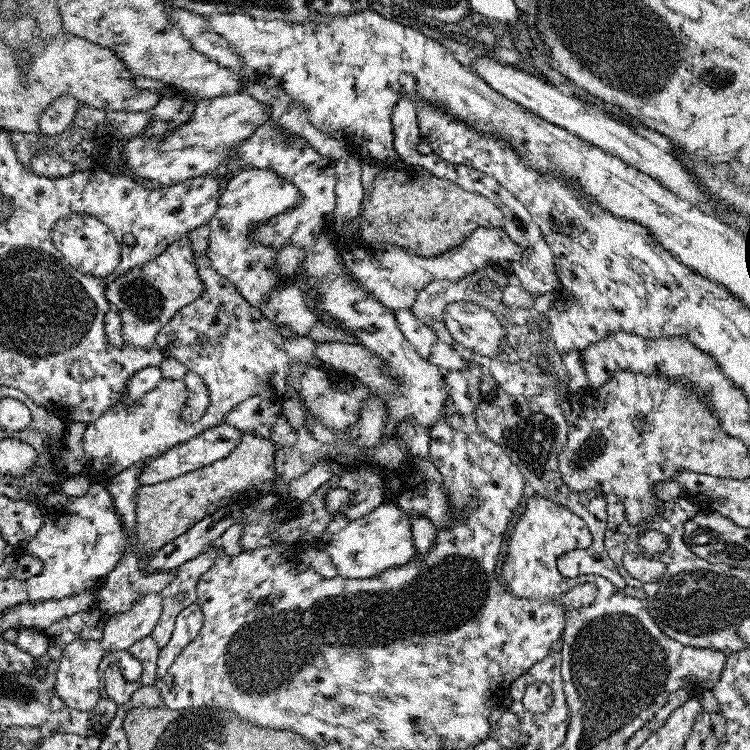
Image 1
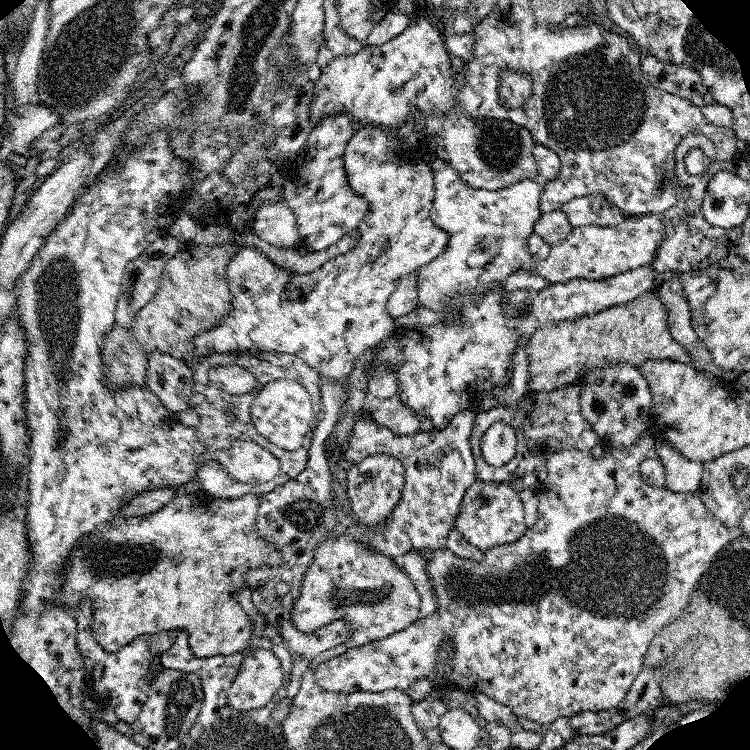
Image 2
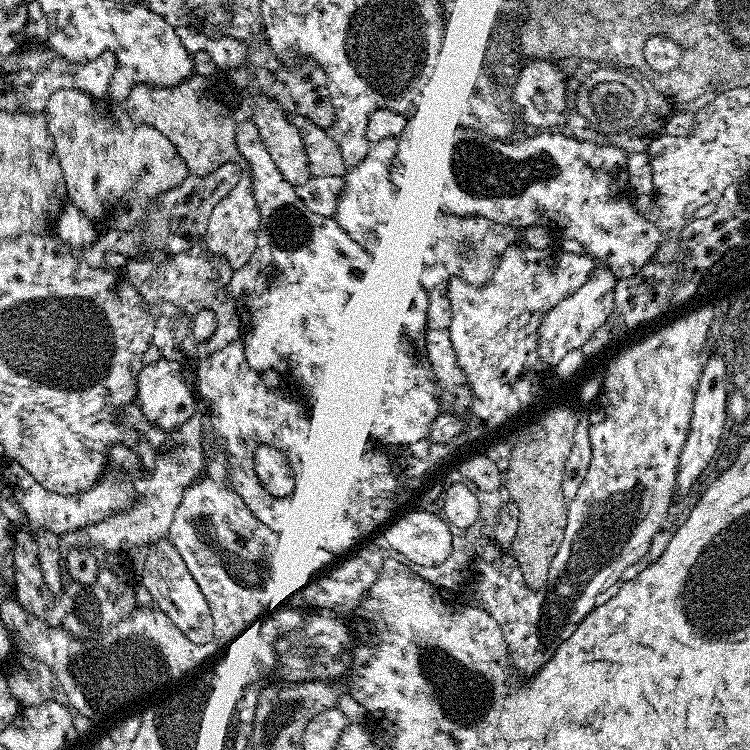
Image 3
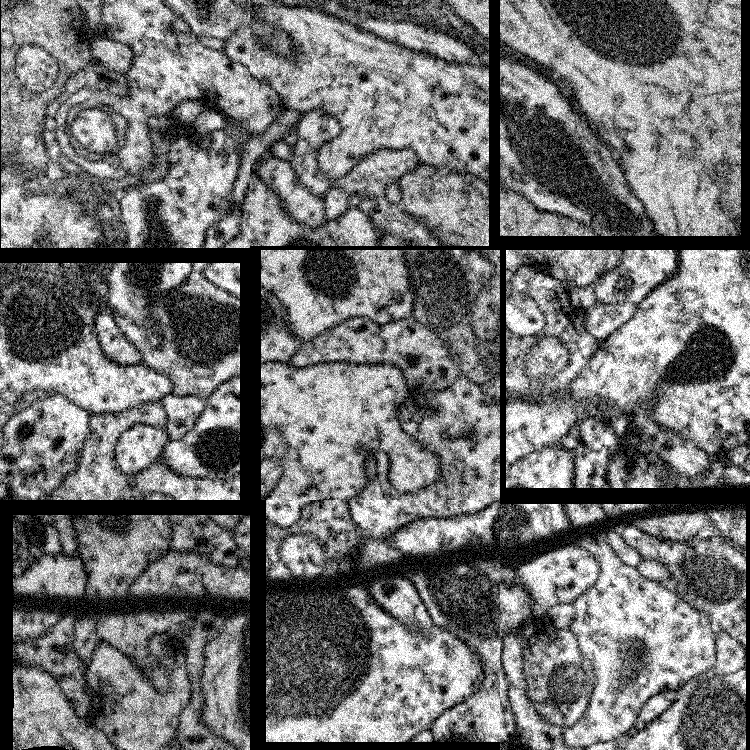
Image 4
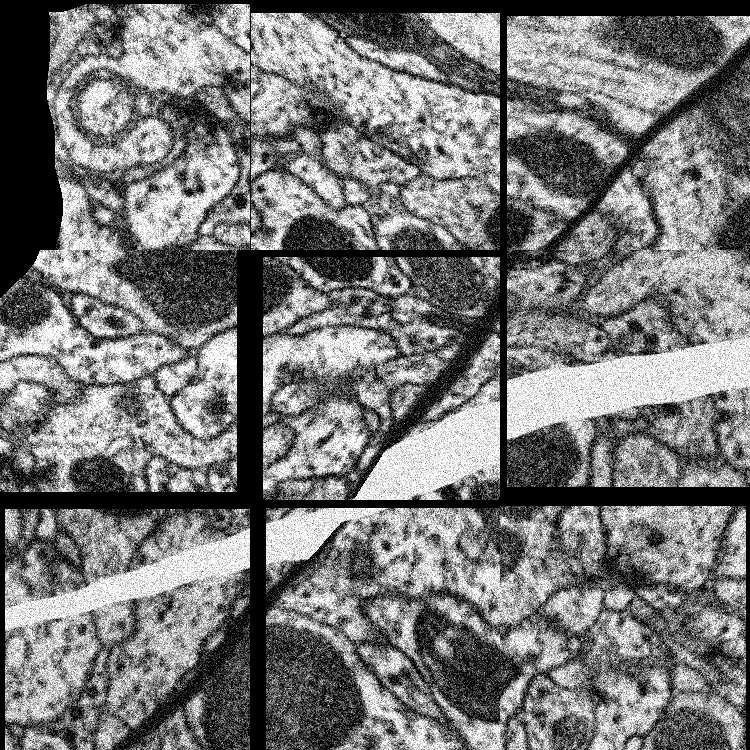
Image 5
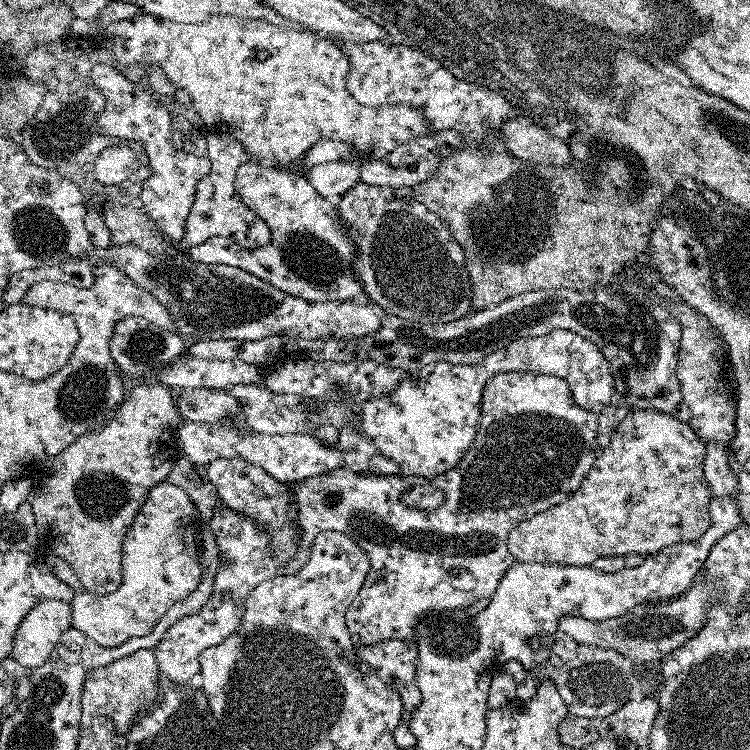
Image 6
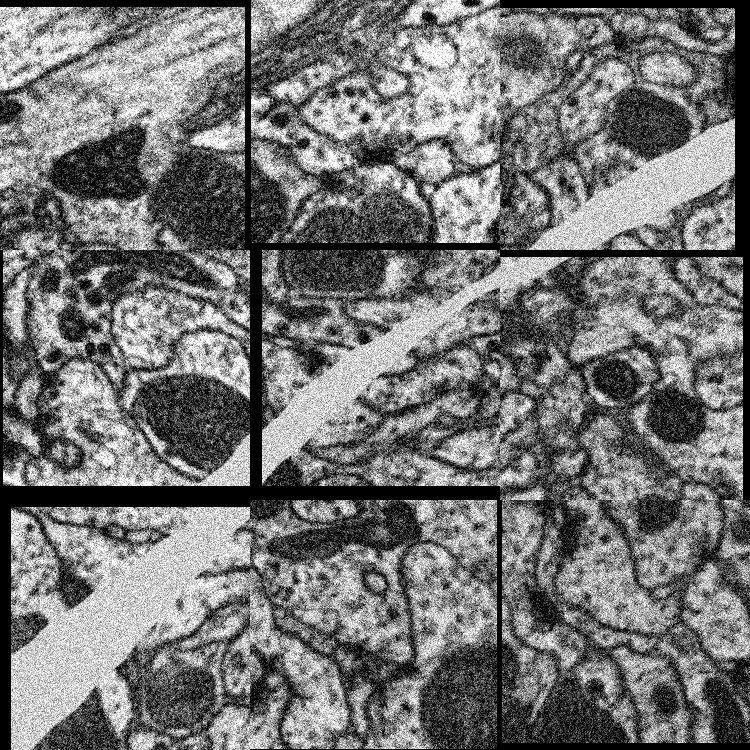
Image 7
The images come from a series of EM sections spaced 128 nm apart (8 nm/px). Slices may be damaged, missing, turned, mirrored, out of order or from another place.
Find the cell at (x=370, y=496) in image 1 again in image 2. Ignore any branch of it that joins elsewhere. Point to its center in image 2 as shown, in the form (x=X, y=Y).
(x=548, y=423)

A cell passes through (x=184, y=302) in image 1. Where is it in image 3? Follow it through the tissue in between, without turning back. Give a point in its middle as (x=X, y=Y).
(x=578, y=188)

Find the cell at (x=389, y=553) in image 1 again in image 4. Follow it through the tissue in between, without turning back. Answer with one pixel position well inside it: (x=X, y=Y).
(x=462, y=586)

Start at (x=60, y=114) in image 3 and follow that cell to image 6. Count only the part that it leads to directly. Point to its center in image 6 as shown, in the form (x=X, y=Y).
(x=160, y=565)

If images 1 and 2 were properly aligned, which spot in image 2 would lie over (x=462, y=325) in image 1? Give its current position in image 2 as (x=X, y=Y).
(x=293, y=400)

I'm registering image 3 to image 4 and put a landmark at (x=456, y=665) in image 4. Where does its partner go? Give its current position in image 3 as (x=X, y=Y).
(x=62, y=456)

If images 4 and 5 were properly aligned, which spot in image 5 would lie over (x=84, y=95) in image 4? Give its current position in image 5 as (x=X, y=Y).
(x=90, y=66)

